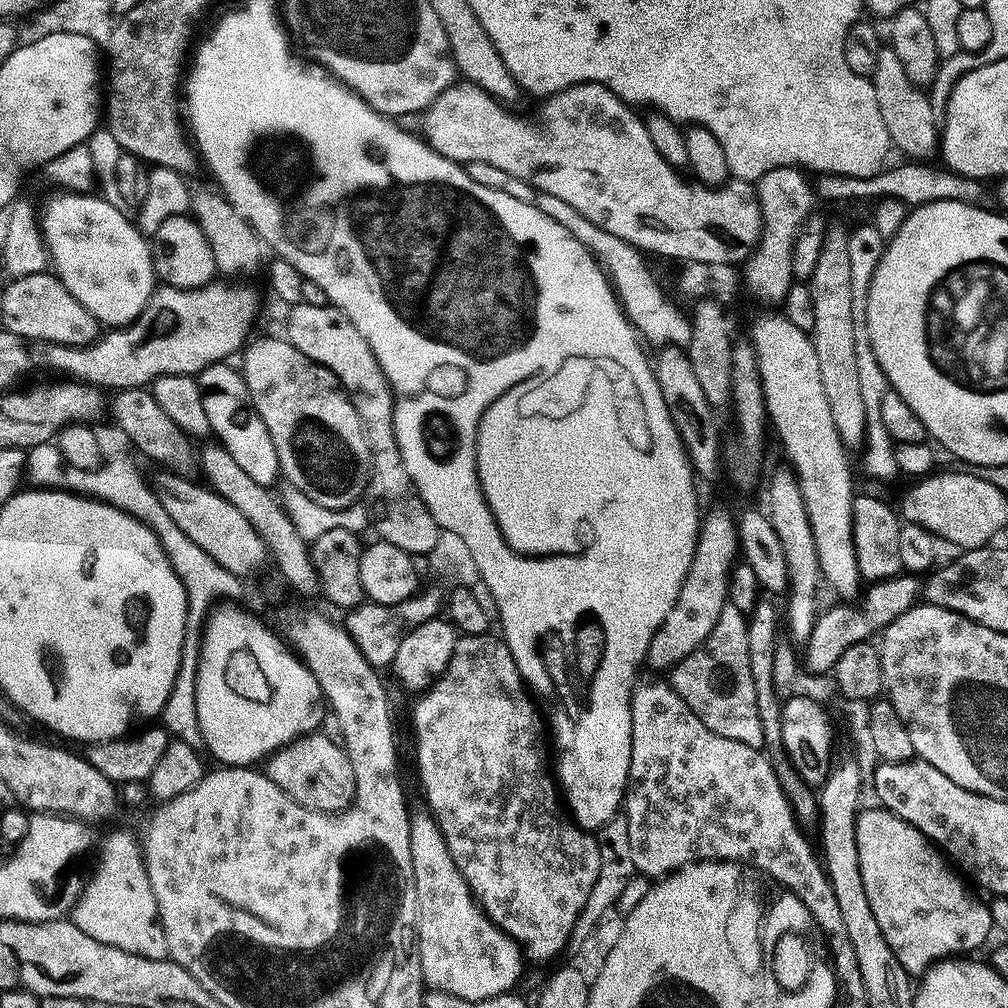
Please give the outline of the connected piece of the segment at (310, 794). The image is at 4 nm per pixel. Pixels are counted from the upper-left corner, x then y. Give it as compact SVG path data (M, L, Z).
M313 734L303 736L300 740L295 740L293 744L288 744L281 752L275 752L267 761L266 774L294 802L306 806L315 812L344 812L356 801L356 779L354 778L354 766L348 753L338 749L323 734Z

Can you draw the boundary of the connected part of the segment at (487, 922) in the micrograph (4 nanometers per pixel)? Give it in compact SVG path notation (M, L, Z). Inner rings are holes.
M417 815L412 821L412 853L414 854L414 882L416 883L416 897L420 900L420 909L418 910L418 918L416 919L416 938L418 941L418 951L420 953L420 969L424 975L425 985L429 989L432 988L436 992L445 992L448 998L465 999L468 1002L486 1001L494 997L500 997L515 991L518 982L522 978L524 972L525 957L516 941L512 940L508 935L496 927L495 924L485 915L482 907L477 903L472 891L469 890L468 883L462 878L458 866L454 862L454 858L450 858L450 850L444 841L444 835L440 833L440 827L437 826L431 815Z

